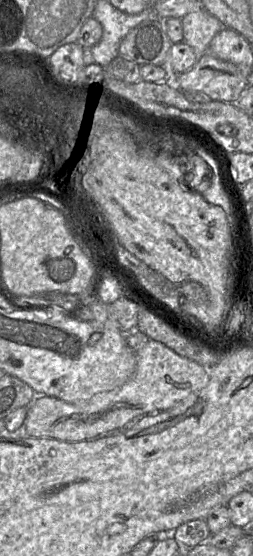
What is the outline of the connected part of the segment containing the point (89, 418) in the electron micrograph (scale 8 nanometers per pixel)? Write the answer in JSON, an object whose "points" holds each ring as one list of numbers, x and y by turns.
{"points":[[149,339,136,351,136,371,121,387,97,393,84,403,70,403,47,395,36,395,34,401,27,406,24,433,29,437,53,438,64,442,81,442,111,436,121,433,135,418,153,411,183,414,197,401,199,393,208,382,208,372,201,365,179,356,161,342]]}

